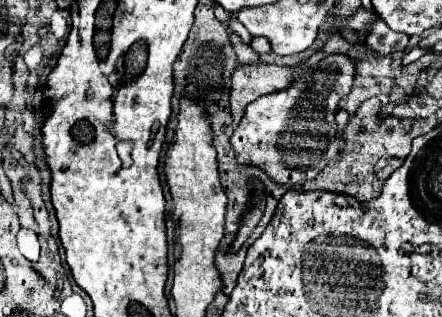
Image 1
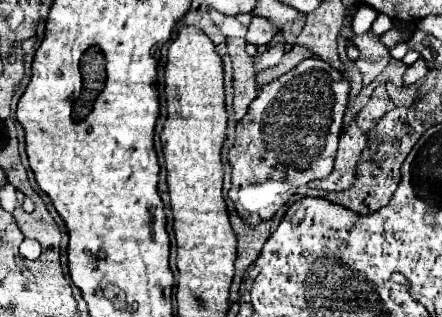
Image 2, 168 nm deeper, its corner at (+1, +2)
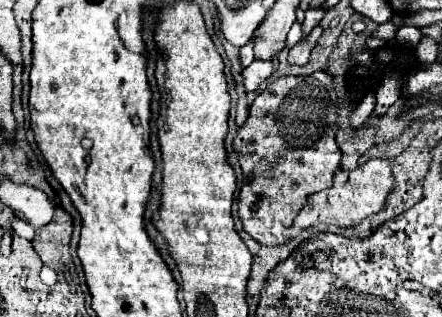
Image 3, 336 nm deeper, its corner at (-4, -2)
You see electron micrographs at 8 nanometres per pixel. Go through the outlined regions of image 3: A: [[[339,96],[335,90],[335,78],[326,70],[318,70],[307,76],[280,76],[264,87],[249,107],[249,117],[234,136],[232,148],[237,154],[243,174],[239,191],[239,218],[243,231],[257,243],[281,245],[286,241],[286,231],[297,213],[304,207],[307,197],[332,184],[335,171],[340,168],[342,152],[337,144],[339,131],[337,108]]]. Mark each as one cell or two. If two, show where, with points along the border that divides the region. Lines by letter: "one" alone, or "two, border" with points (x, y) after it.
A: one

